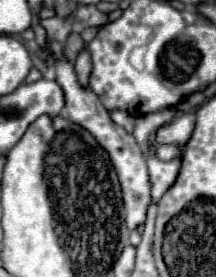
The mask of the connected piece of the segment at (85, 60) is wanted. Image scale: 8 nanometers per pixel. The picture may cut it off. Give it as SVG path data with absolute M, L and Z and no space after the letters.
M87 48L79 52L73 66L75 66L75 72L77 72L77 78L79 78L81 86L87 86L87 78L89 78L89 72L91 72L91 54L89 54Z

